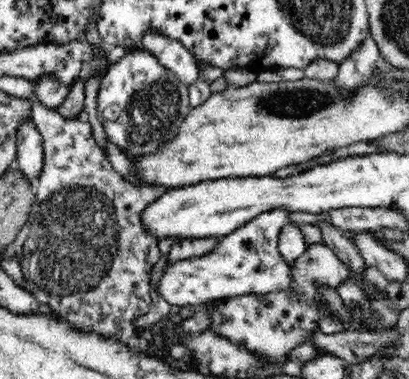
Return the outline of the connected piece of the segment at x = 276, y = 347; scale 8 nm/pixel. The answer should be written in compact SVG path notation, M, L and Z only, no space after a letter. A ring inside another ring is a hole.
M311 243L305 245L305 251L289 264L289 284L286 287L278 288L277 291L267 291L265 293L254 293L242 296L230 296L227 298L214 313L214 325L217 333L243 344L247 349L264 353L270 359L283 357L289 353L293 347L302 343L312 341L312 335L320 331L320 325L324 317L331 313L329 304L323 297L323 289L338 289L347 282L353 282L357 288L369 295L383 297L386 293L388 279L384 273L374 267L355 268L348 263L348 260L341 259L331 247L321 243Z

